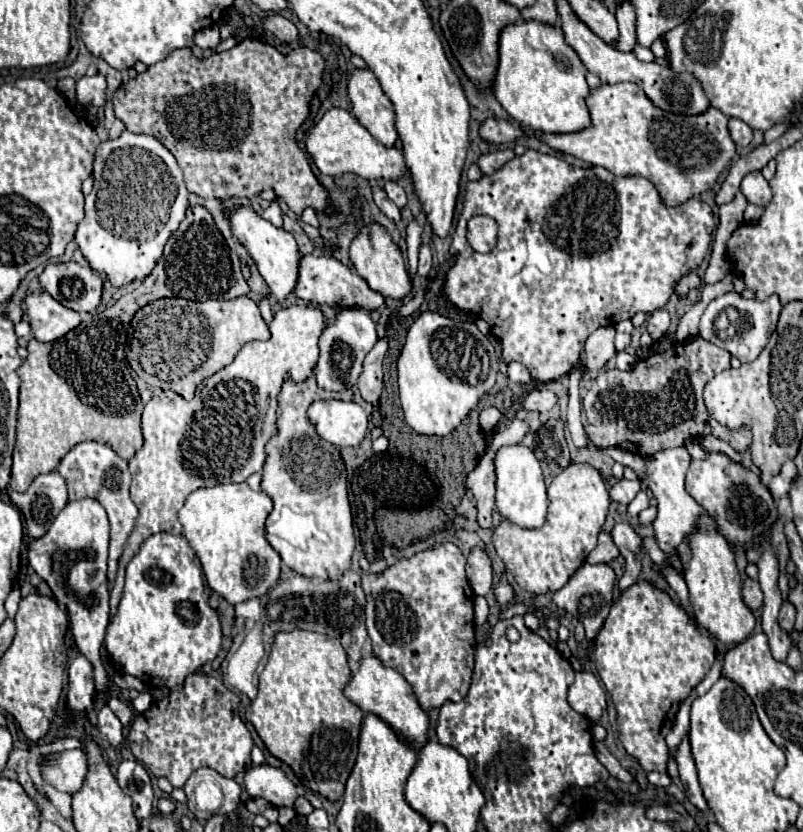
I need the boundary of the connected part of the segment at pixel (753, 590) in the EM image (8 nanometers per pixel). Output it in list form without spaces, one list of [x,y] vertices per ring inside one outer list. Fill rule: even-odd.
[[[746,577],[746,579],[744,579],[742,595],[744,595],[744,603],[746,603],[752,611],[754,611],[754,609],[758,609],[758,607],[762,607],[764,597],[762,597],[762,591],[760,591],[760,585],[758,585],[758,581],[756,581],[756,579],[750,579],[750,577]]]

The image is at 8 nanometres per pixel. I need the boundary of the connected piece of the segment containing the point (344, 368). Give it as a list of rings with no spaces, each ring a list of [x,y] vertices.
[[[340,309],[336,323],[328,325],[320,337],[320,359],[316,365],[316,381],[322,389],[338,391],[350,389],[362,371],[362,361],[378,341],[376,325],[370,319],[370,313],[364,309]]]

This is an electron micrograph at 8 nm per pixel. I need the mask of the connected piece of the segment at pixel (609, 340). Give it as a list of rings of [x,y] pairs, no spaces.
[[[600,327],[586,339],[586,369],[600,371],[612,357],[614,349],[614,327]]]

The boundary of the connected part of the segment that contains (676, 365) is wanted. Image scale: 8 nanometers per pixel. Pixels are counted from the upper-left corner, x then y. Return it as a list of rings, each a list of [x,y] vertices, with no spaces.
[[[696,337],[692,343],[678,343],[664,353],[638,361],[632,371],[602,371],[582,397],[582,409],[586,413],[584,431],[598,449],[618,445],[642,457],[672,447],[684,447],[686,441],[702,433],[710,433],[742,453],[752,441],[752,431],[748,427],[728,429],[720,425],[702,403],[706,381],[724,369],[730,369],[730,353]]]

